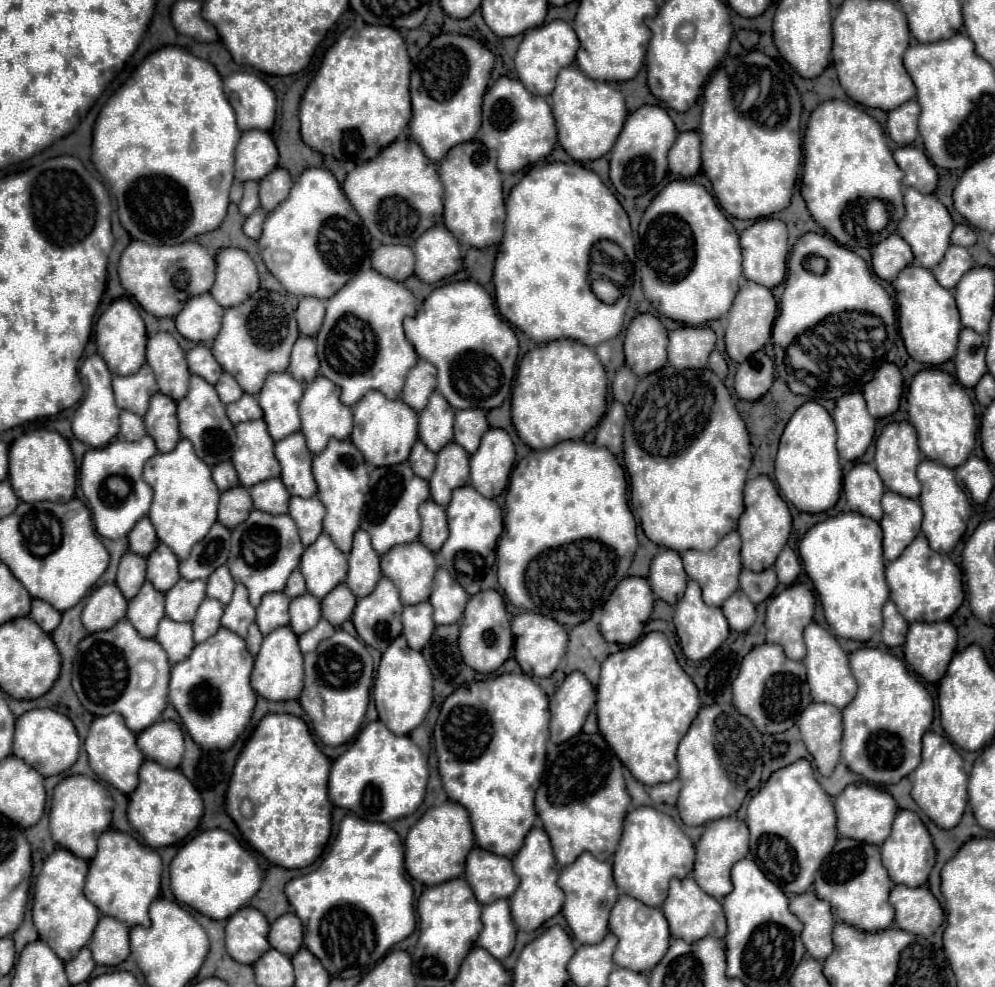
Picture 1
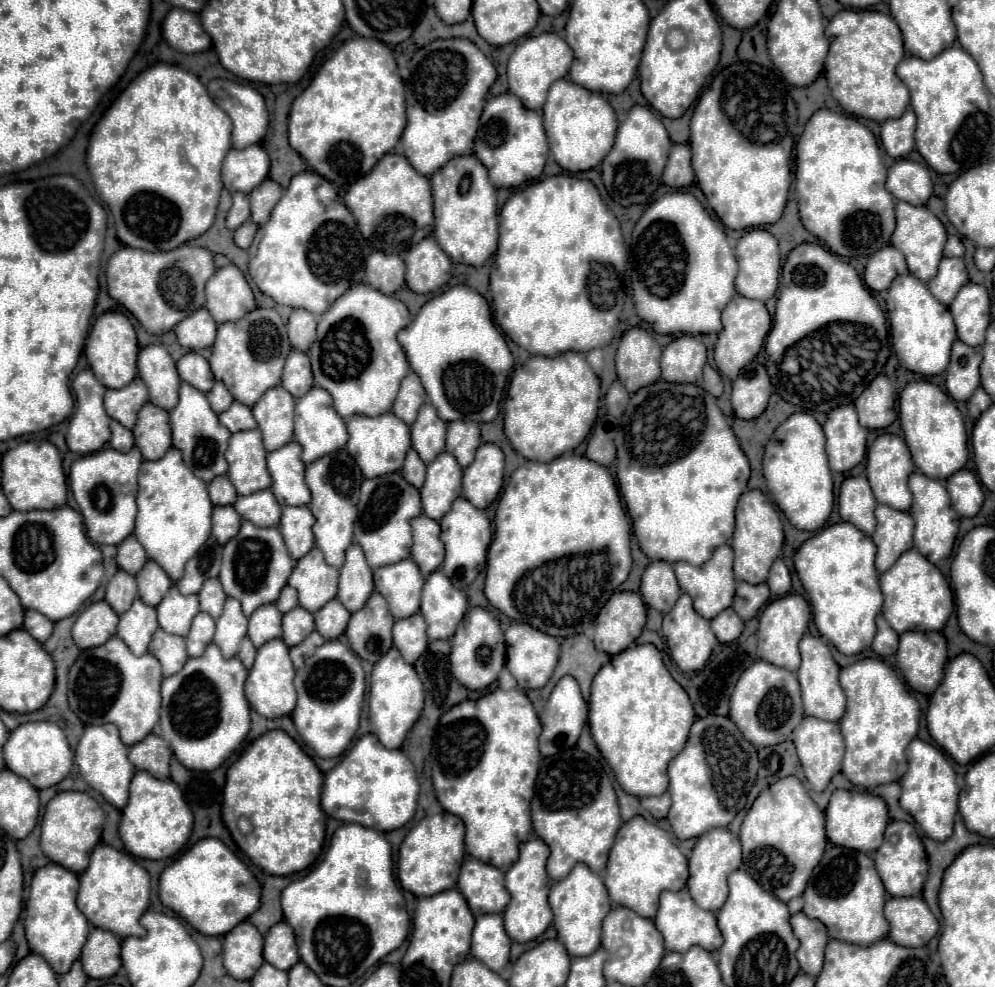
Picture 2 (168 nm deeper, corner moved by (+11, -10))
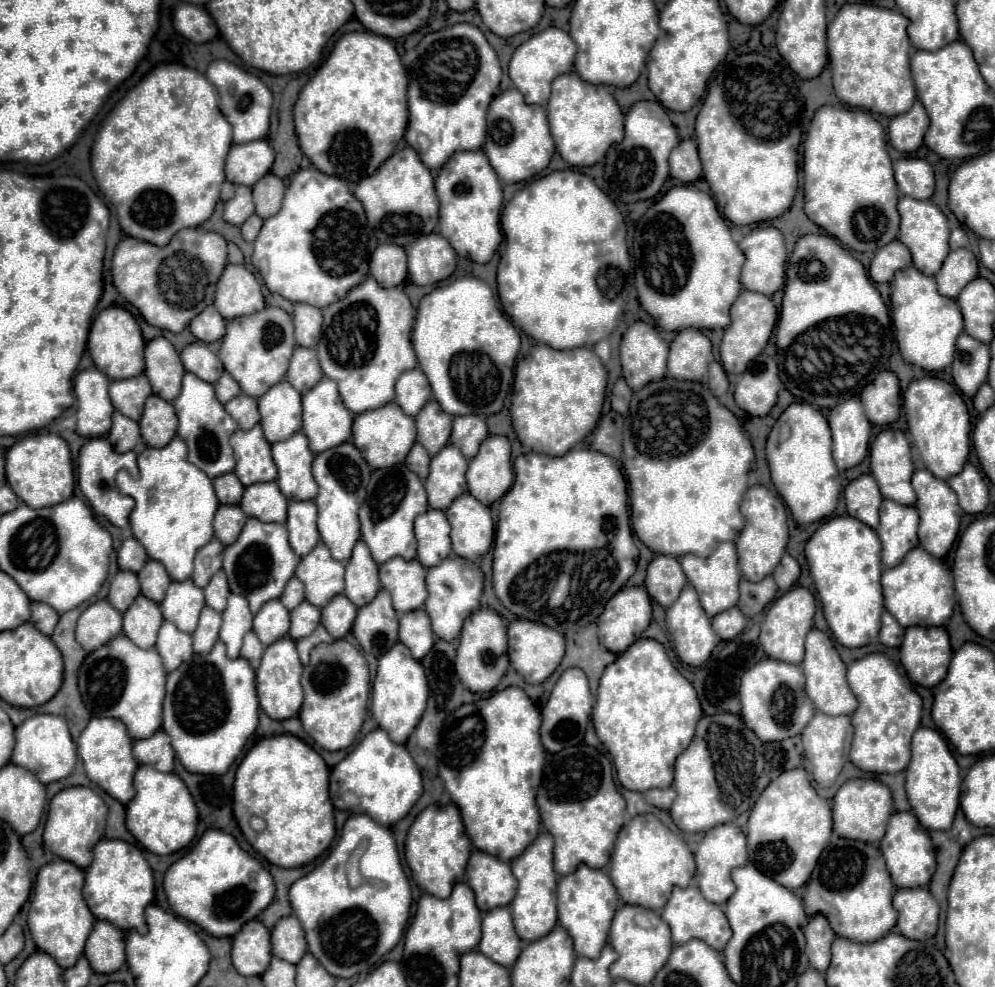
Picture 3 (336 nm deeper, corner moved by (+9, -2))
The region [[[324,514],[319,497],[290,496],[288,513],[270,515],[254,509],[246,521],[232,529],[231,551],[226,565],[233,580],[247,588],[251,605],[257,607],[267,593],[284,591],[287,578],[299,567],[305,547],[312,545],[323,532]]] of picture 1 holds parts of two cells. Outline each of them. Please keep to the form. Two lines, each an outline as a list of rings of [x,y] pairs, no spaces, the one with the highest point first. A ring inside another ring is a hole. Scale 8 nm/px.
[[[290,496],[288,514],[296,523],[303,546],[312,545],[323,532],[325,510],[319,497]]]
[[[254,509],[246,521],[232,529],[231,551],[226,565],[233,580],[247,588],[251,605],[257,607],[267,593],[284,591],[287,578],[299,567],[304,550],[296,523],[288,513],[270,515]]]

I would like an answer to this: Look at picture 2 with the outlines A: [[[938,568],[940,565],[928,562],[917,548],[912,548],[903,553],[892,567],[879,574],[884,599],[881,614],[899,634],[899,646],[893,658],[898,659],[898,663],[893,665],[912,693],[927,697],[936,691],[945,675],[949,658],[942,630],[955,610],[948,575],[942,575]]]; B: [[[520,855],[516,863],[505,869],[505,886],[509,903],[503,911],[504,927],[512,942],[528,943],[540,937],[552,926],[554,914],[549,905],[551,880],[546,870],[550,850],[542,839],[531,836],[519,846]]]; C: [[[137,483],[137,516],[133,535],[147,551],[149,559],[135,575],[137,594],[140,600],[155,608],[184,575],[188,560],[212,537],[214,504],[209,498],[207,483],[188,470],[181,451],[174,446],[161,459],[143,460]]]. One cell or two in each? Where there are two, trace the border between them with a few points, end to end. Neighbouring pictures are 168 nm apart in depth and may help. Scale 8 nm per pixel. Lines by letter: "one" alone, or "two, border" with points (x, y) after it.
A: two, border (941, 632), (905, 630), (899, 634)
B: one
C: two, border (149, 560), (157, 562), (173, 583)

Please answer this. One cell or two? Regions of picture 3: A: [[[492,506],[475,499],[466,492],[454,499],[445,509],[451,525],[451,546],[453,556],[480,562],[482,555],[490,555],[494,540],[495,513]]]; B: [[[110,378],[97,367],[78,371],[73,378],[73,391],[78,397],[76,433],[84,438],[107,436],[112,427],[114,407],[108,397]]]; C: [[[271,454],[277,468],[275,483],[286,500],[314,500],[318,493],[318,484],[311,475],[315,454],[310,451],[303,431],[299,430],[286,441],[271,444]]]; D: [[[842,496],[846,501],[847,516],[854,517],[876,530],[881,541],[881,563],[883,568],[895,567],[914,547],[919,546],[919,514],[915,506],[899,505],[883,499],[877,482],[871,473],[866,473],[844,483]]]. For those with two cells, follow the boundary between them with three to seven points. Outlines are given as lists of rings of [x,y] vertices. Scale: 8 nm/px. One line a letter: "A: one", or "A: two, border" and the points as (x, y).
A: one
B: one
C: one
D: two, border (883, 499), (878, 510), (878, 524), (875, 529)

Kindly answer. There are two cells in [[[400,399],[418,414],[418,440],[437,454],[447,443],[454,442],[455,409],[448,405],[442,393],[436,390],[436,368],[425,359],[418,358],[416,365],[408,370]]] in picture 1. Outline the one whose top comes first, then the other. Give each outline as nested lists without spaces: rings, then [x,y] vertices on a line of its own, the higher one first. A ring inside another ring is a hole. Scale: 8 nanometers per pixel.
[[[418,358],[416,365],[408,370],[400,399],[416,413],[423,412],[429,396],[436,390],[436,368],[425,359]]]
[[[438,390],[429,396],[426,408],[418,413],[418,440],[437,454],[447,443],[454,442],[455,409]]]

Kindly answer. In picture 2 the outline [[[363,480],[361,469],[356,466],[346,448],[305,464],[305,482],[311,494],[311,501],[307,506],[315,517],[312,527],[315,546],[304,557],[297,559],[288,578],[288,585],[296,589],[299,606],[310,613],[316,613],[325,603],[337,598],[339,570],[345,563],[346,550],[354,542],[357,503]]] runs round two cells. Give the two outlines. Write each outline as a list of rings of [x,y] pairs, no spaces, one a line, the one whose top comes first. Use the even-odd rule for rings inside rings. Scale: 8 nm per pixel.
[[[346,448],[320,456],[320,459],[305,464],[305,482],[311,494],[307,505],[315,517],[312,527],[315,537],[315,547],[320,548],[324,560],[338,570],[345,563],[345,554],[350,544],[354,542],[355,519],[357,519],[357,503],[363,482],[363,473],[356,466]]]
[[[320,548],[297,559],[288,578],[288,585],[296,589],[299,606],[316,613],[331,599],[337,598],[339,584],[338,568],[328,565]]]

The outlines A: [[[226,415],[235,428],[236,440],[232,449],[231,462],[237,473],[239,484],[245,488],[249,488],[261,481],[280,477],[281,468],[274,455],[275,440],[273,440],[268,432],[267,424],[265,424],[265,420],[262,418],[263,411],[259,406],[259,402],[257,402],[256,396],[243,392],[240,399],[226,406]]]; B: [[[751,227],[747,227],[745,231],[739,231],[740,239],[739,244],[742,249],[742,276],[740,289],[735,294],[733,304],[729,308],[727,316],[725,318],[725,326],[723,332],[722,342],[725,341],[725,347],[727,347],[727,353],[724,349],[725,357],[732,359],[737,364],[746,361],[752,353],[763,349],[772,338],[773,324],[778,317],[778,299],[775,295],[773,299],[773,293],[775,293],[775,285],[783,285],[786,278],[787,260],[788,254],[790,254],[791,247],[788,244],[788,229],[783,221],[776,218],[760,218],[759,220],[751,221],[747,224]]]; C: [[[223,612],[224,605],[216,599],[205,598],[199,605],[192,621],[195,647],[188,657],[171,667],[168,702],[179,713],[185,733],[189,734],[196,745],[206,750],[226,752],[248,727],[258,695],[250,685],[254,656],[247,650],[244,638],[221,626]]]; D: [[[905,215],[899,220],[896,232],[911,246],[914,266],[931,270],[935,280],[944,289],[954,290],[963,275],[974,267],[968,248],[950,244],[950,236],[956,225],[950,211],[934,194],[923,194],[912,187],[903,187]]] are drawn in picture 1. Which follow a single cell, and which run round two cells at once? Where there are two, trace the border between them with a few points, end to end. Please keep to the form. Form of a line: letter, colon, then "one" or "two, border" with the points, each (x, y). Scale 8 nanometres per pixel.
A: two, border (261, 418), (238, 422), (234, 425)
B: two, border (743, 279), (752, 280), (773, 289)
C: two, border (221, 626), (205, 640), (195, 644)
D: two, border (950, 244), (942, 257), (932, 270)

